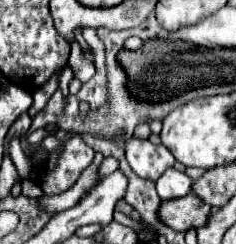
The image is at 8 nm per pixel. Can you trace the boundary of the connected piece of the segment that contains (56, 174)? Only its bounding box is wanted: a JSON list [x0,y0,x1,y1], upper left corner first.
[41,137,95,195]

